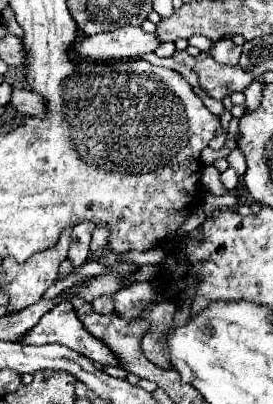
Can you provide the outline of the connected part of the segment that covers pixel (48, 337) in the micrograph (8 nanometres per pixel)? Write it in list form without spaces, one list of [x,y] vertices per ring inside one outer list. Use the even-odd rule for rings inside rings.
[[[70,301],[58,303],[54,309],[50,309],[38,325],[34,325],[22,339],[24,345],[46,345],[46,343],[60,343],[66,345],[82,355],[86,355],[90,361],[100,365],[118,365],[114,361],[114,353],[102,345],[96,337],[90,337],[86,333],[84,325],[78,321],[74,307]]]

